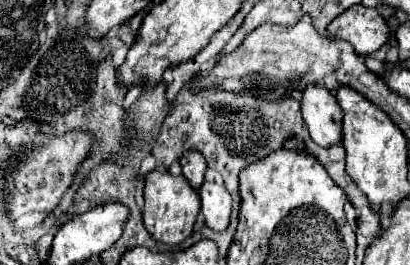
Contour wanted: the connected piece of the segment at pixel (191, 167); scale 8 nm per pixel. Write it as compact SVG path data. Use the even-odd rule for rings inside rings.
M187 150L187 154L183 154L183 158L179 162L181 162L181 168L183 168L183 176L197 190L203 184L203 174L205 174L205 168L207 168L203 154L197 154L197 150Z

